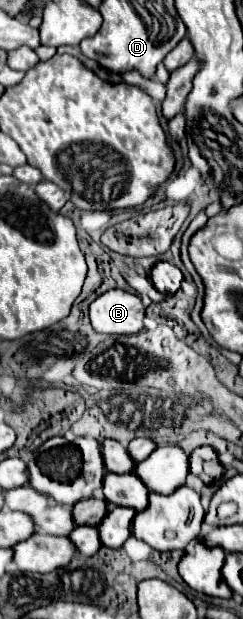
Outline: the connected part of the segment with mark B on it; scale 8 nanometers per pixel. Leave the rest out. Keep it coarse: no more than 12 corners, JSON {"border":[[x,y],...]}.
{"border":[[126,290],[90,304],[100,334],[142,330],[144,304]]}

